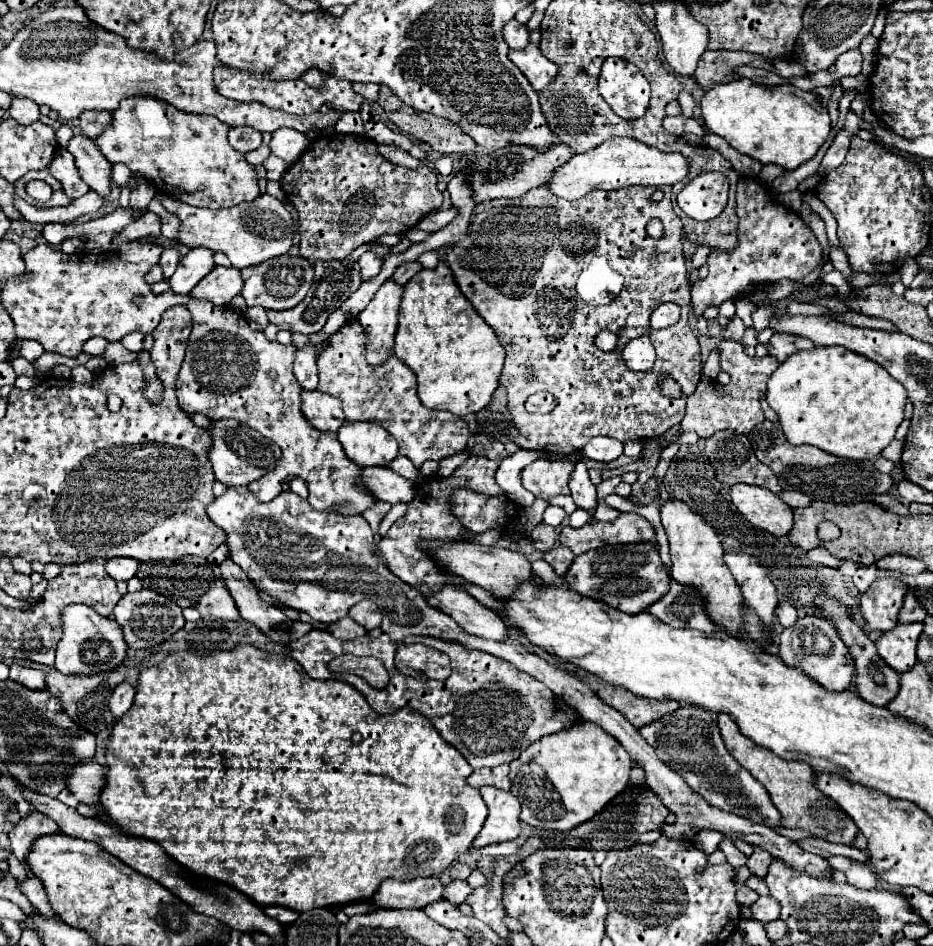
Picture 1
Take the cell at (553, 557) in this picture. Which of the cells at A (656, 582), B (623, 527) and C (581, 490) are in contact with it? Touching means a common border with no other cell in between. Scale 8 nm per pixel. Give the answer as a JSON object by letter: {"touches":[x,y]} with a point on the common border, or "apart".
{"A":{"touches":[570,566]},"B":{"touches":[568,549]},"C":"apart"}

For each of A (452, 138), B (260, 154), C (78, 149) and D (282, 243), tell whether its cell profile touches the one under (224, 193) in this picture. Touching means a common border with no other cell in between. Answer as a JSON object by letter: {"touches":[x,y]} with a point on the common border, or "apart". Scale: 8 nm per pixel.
{"A":"apart","B":{"touches":[248,162]},"C":{"touches":[102,153]},"D":{"touches":[205,207]}}

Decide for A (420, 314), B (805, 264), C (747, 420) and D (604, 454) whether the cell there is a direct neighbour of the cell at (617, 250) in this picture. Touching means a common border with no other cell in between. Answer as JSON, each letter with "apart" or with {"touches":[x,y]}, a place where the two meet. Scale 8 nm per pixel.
{"A":{"touches":[478,315]},"B":{"touches":[689,294]},"C":{"touches":[685,402]},"D":{"touches":[602,435]}}

